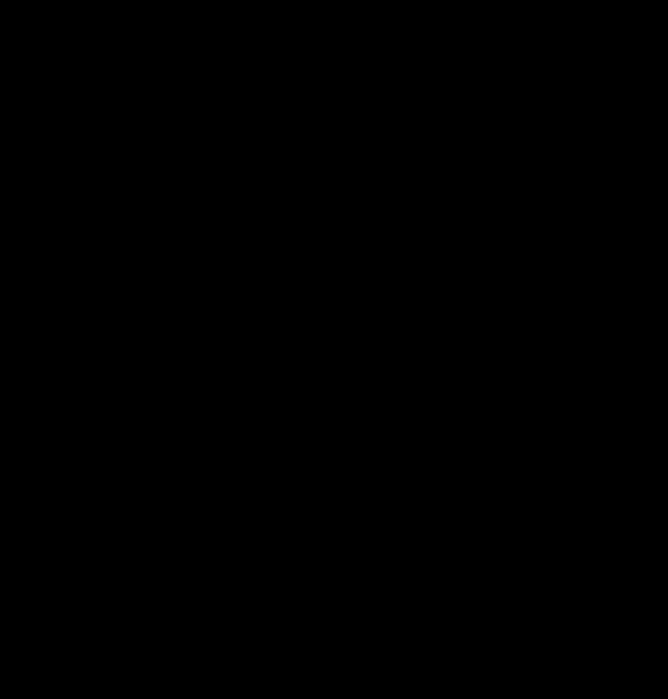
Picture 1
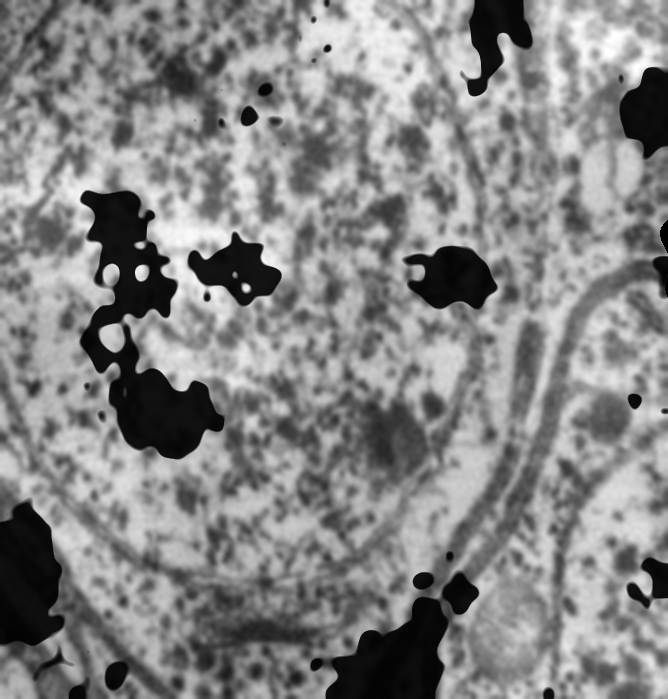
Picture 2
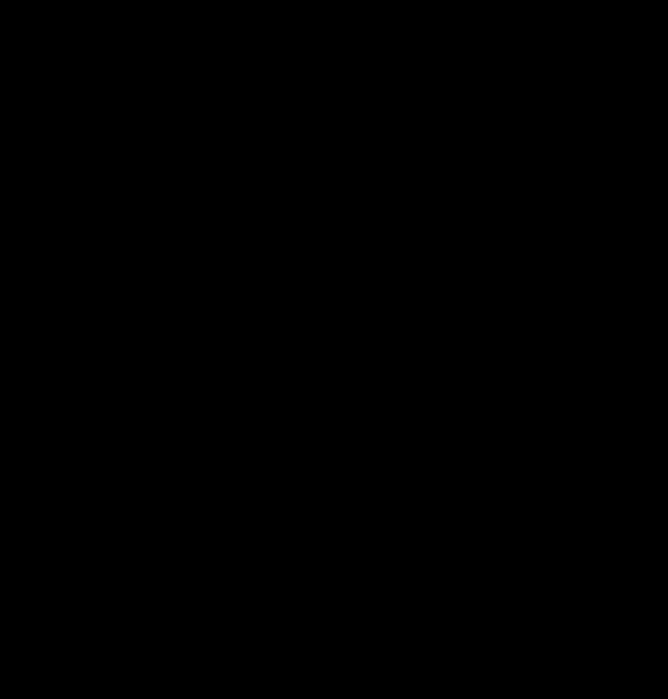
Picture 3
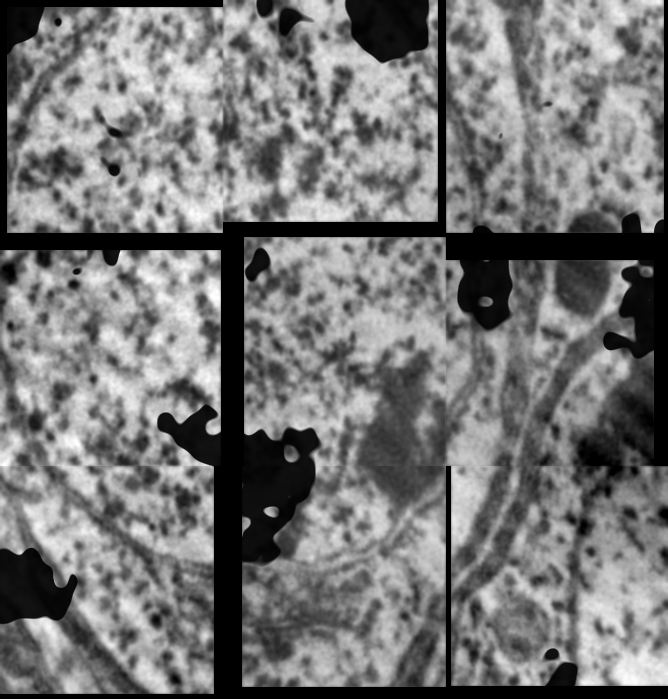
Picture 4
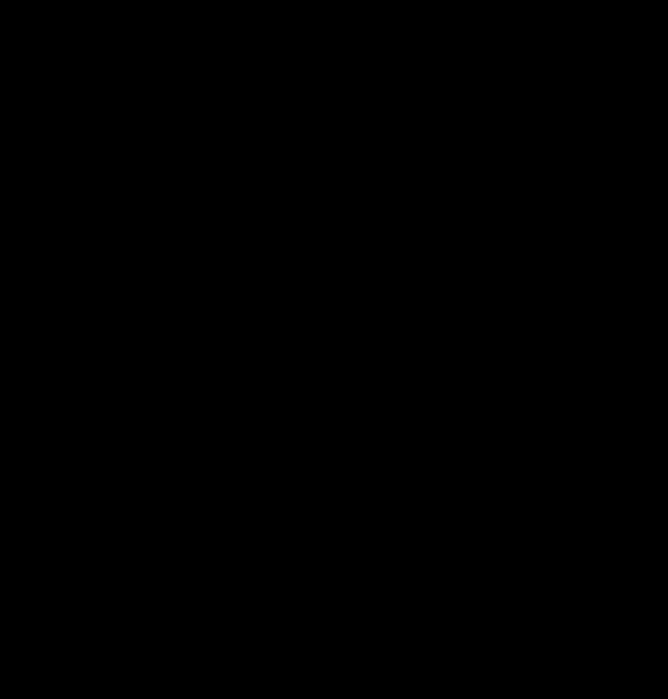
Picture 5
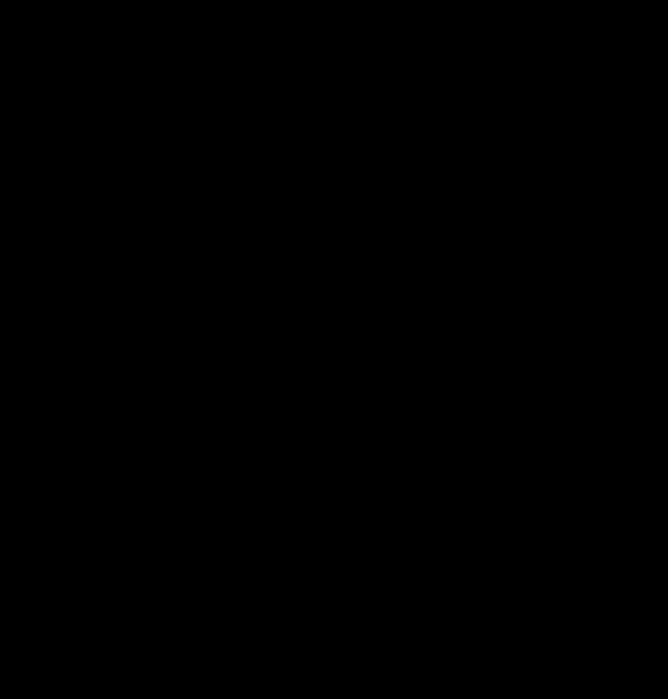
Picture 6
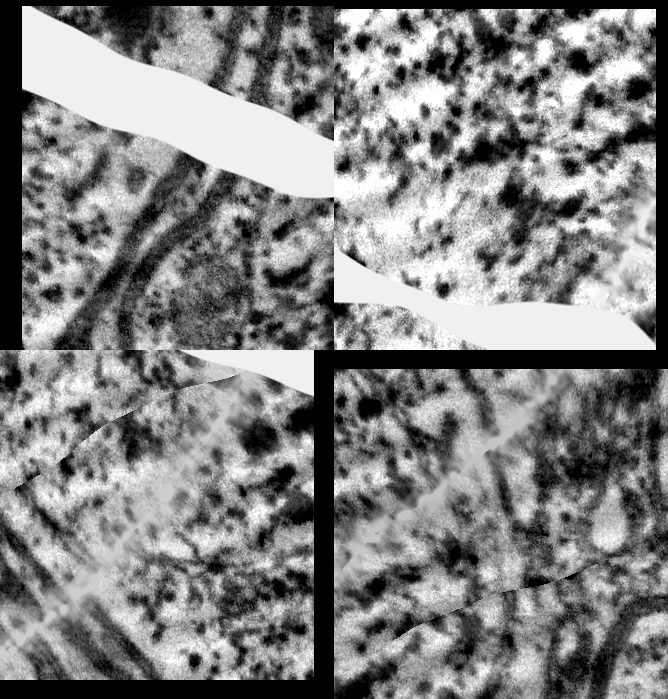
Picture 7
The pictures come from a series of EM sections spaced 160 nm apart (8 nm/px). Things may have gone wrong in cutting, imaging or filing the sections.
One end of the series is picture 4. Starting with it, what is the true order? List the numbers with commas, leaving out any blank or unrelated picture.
4, 2, 7

